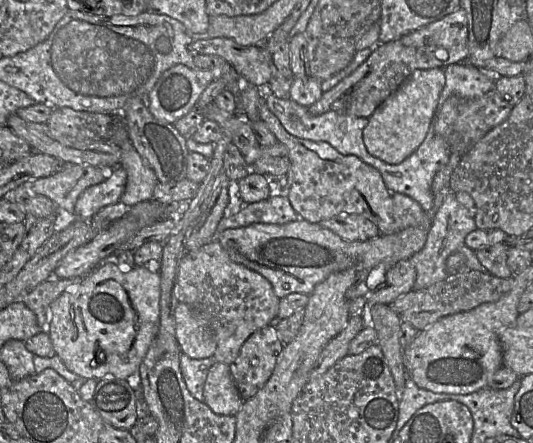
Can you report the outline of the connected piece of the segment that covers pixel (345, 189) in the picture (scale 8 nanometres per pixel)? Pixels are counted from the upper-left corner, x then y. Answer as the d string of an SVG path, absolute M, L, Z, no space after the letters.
M264 92L260 100L260 120L289 149L290 169L283 181L284 193L301 219L319 224L341 214L358 214L375 223L381 235L397 233L393 218L393 197L381 173L354 155L343 155L325 141L315 142L291 135L271 112Z

